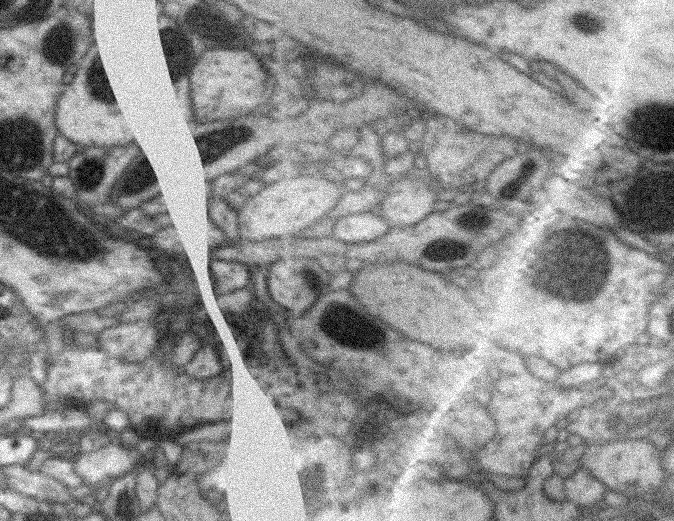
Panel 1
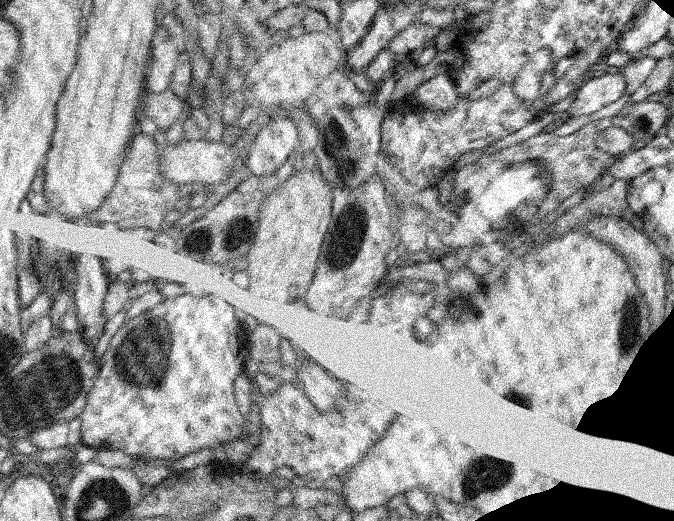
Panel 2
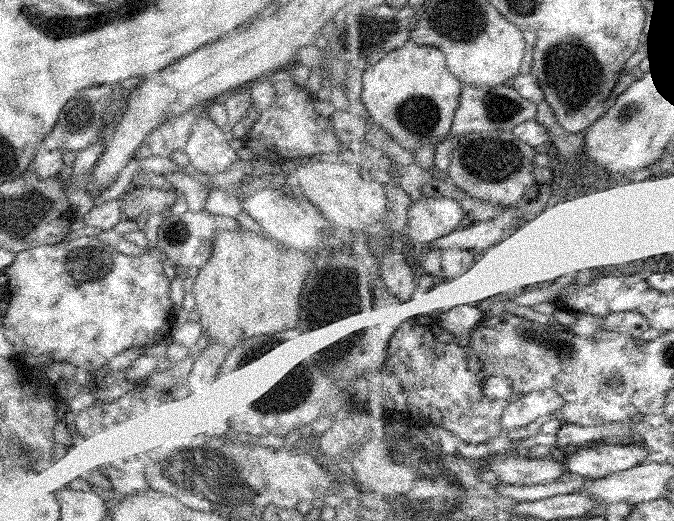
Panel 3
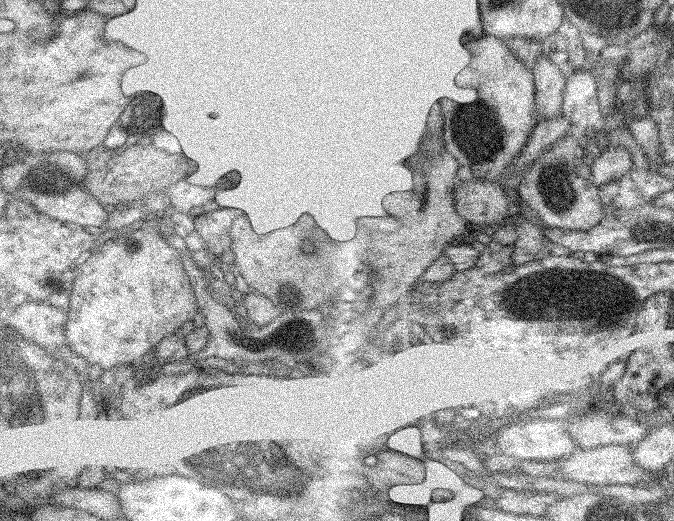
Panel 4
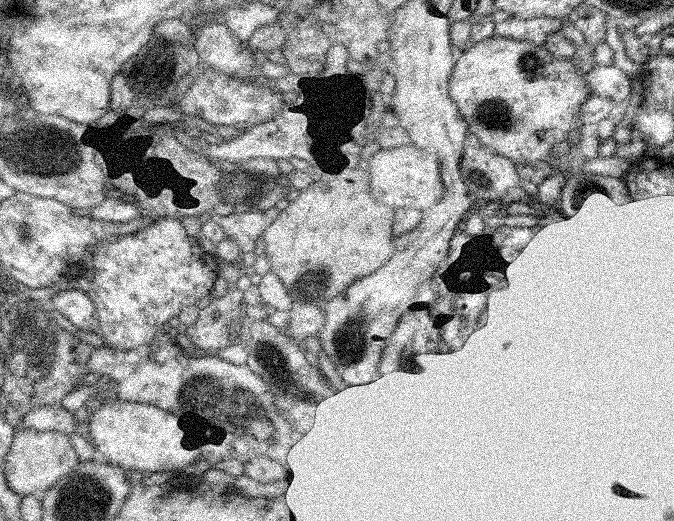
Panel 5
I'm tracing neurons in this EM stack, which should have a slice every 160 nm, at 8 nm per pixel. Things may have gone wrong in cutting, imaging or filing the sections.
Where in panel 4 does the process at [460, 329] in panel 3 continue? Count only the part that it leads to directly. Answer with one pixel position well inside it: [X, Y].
[533, 246]

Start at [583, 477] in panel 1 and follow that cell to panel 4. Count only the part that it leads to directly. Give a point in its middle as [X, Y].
[102, 505]

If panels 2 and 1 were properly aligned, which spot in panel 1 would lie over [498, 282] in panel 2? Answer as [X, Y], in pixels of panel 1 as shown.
[360, 499]

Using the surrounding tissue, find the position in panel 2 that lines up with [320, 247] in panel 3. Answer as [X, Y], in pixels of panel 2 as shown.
[305, 134]

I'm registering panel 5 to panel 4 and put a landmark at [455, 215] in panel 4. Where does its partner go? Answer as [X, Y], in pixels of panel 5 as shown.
[471, 197]

